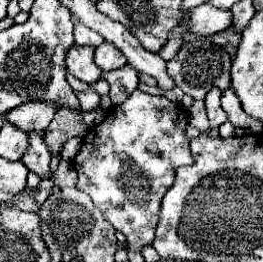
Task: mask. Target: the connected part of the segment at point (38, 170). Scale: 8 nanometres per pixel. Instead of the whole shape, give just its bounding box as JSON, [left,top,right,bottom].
[21,133,51,179]

